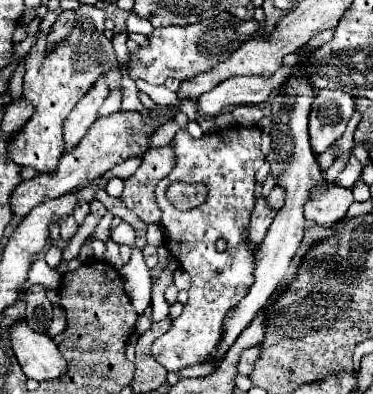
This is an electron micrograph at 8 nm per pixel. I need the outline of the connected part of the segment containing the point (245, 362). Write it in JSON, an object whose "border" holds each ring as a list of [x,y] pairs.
{"border":[[[253,346],[253,348],[249,348],[249,350],[245,350],[245,352],[241,354],[239,374],[245,374],[245,376],[251,374],[251,370],[253,370],[253,366],[255,366],[255,360],[259,358],[259,352],[261,352],[261,348],[259,348],[259,346]]]}

